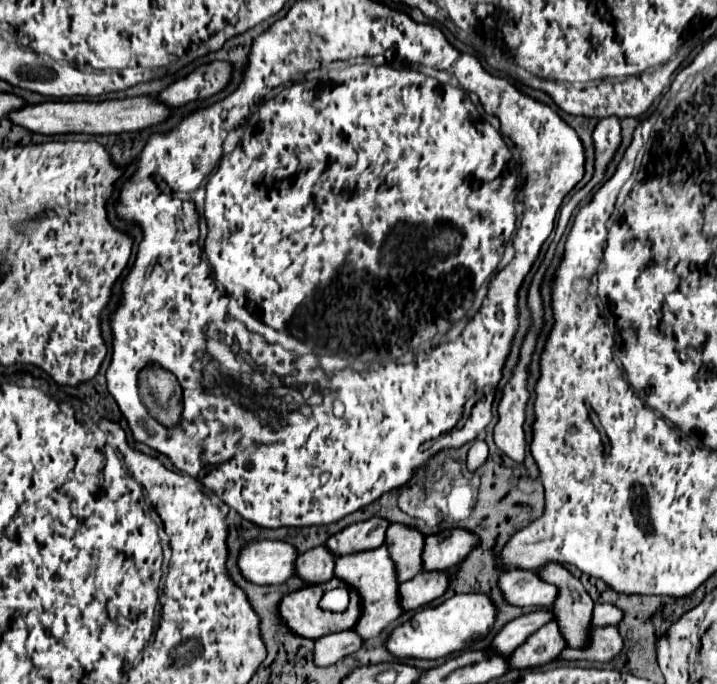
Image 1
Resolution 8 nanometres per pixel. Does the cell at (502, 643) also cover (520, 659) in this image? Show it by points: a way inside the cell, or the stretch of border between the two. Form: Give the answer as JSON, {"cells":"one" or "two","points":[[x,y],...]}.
{"cells":"two","points":[[509,654],[512,654],[522,643],[525,643],[525,640],[532,633],[540,629],[540,627],[544,627],[546,623],[555,620]]}

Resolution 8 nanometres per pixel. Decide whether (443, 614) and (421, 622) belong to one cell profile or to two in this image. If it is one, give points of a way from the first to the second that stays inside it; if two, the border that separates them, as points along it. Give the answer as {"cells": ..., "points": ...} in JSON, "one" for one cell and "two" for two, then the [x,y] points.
{"cells":"one","points":[[432,622]]}

